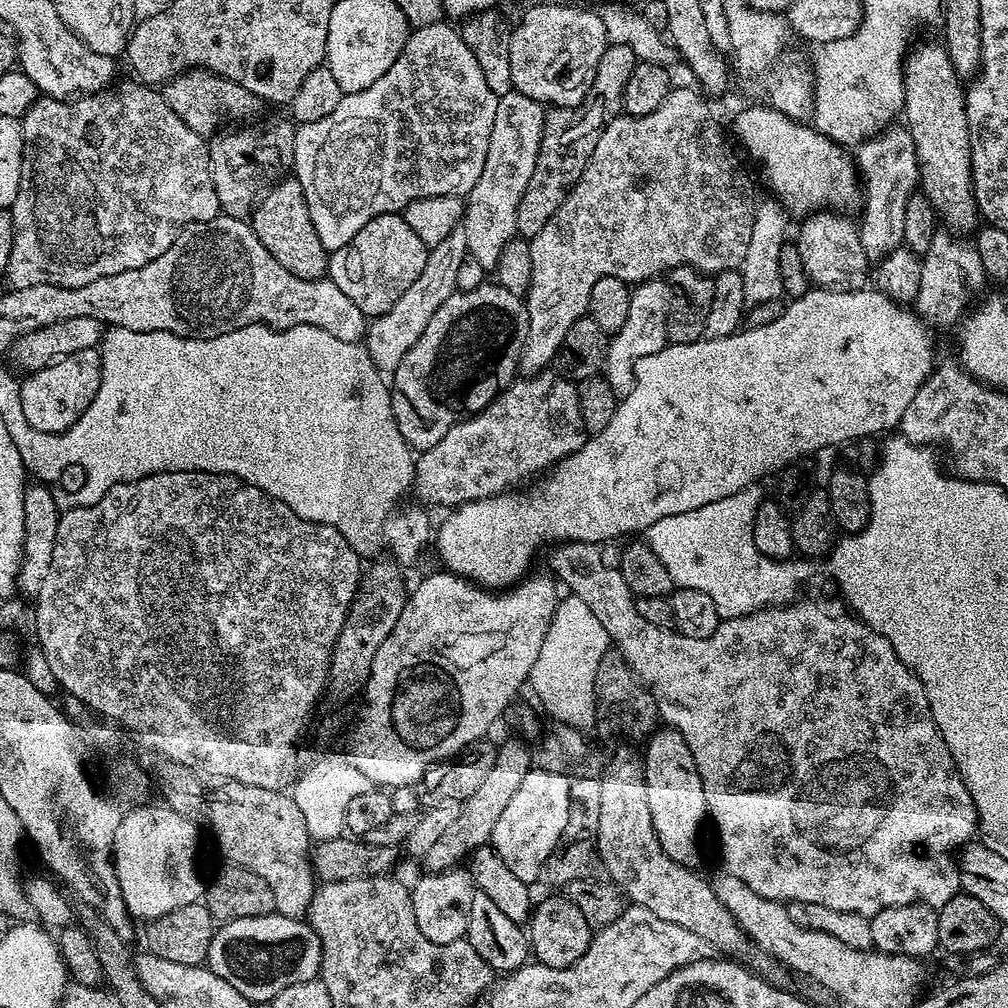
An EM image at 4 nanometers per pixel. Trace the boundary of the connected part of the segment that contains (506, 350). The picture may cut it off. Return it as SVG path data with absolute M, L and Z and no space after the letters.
M485 282L474 290L457 290L450 294L434 311L418 342L406 352L390 376L392 413L408 447L417 453L430 450L430 446L442 442L446 430L460 420L477 416L504 389L510 387L520 371L520 359L529 330L527 303L498 283Z

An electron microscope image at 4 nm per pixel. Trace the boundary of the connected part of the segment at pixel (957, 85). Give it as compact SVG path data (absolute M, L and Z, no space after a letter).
M943 43L918 44L909 51L904 61L902 120L914 138L920 167L919 187L930 198L937 217L943 223L945 220L951 231L972 234L978 228L978 213L972 189L972 147L964 101L966 88L954 70Z

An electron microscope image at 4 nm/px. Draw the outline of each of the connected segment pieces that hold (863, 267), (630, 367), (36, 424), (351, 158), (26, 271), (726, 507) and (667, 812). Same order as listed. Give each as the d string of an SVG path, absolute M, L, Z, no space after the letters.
M816 210L803 217L799 223L800 233L794 236L794 243L798 254L802 254L802 267L806 269L809 281L817 289L831 288L833 290L843 290L845 292L859 292L870 280L870 262L866 258L866 250L862 250L860 233L857 225L847 220L847 215L836 210Z
M660 278L645 280L632 288L630 311L626 323L609 339L608 357L602 373L610 382L617 398L623 398L626 394L630 394L630 390L634 390L637 362L644 356L662 350L665 344L669 343L668 331L666 330L669 295L669 285Z
M95 348L82 350L82 354L70 354L70 358L58 362L58 366L31 373L20 385L26 422L34 430L64 432L84 413L86 406L90 406L99 385L100 353Z
M448 22L439 24L427 24L421 28L409 31L408 41L402 50L402 54L374 82L374 86L366 86L361 92L349 92L344 94L338 106L333 112L326 115L320 121L301 123L295 129L292 141L292 163L291 167L296 168L294 178L302 186L306 206L310 210L310 222L314 222L314 230L318 230L318 238L322 246L329 254L338 251L346 246L370 222L370 218L381 216L387 212L403 213L404 207L418 198L430 198L431 196L462 196L467 197L469 190L478 182L478 174L482 174L482 166L486 166L486 150L490 146L490 130L494 130L494 110L498 110L498 98L490 86L486 86L486 77L482 75L482 66L478 66L478 58L470 54L470 46L466 46L464 39L460 37L459 31L451 28Z
M143 82L133 83L122 85L117 92L105 90L67 100L56 100L53 96L37 98L32 103L32 108L22 117L24 126L22 182L16 200L10 209L14 222L14 242L10 250L10 262L6 269L9 285L12 288L42 286L43 284L77 288L86 286L86 282L106 278L110 274L138 270L142 266L146 266L146 262L154 262L154 258L158 258L158 254L166 254L166 250L170 250L170 246L187 224L206 222L221 215L218 190L214 190L214 178L208 157L209 141L203 140L203 135L200 132L195 132L186 122L182 122L182 118L178 118L178 114L166 102L163 91Z
M753 486L738 494L730 494L728 500L710 502L706 506L698 506L698 510L686 510L686 514L670 514L670 518L661 518L646 533L646 543L656 549L658 558L662 558L662 566L666 566L673 585L676 588L702 590L710 594L718 614L725 620L733 620L739 616L748 616L759 612L761 608L783 606L797 599L800 583L812 576L813 561L808 558L789 558L787 560L771 560L766 558L754 546L752 523L762 499L759 487Z
M667 726L657 727L646 741L648 749L642 752L646 798L650 802L650 818L654 818L654 830L662 850L674 862L696 870L700 864L700 827L709 819L706 794L698 766L690 754L690 746L678 734L678 730Z

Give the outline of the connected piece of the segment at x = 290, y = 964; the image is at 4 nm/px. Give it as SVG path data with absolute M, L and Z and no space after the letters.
M273 914L254 918L236 918L213 931L206 967L218 978L226 978L238 994L250 1001L270 1002L278 990L294 982L310 982L320 975L324 947L318 934L303 919Z

